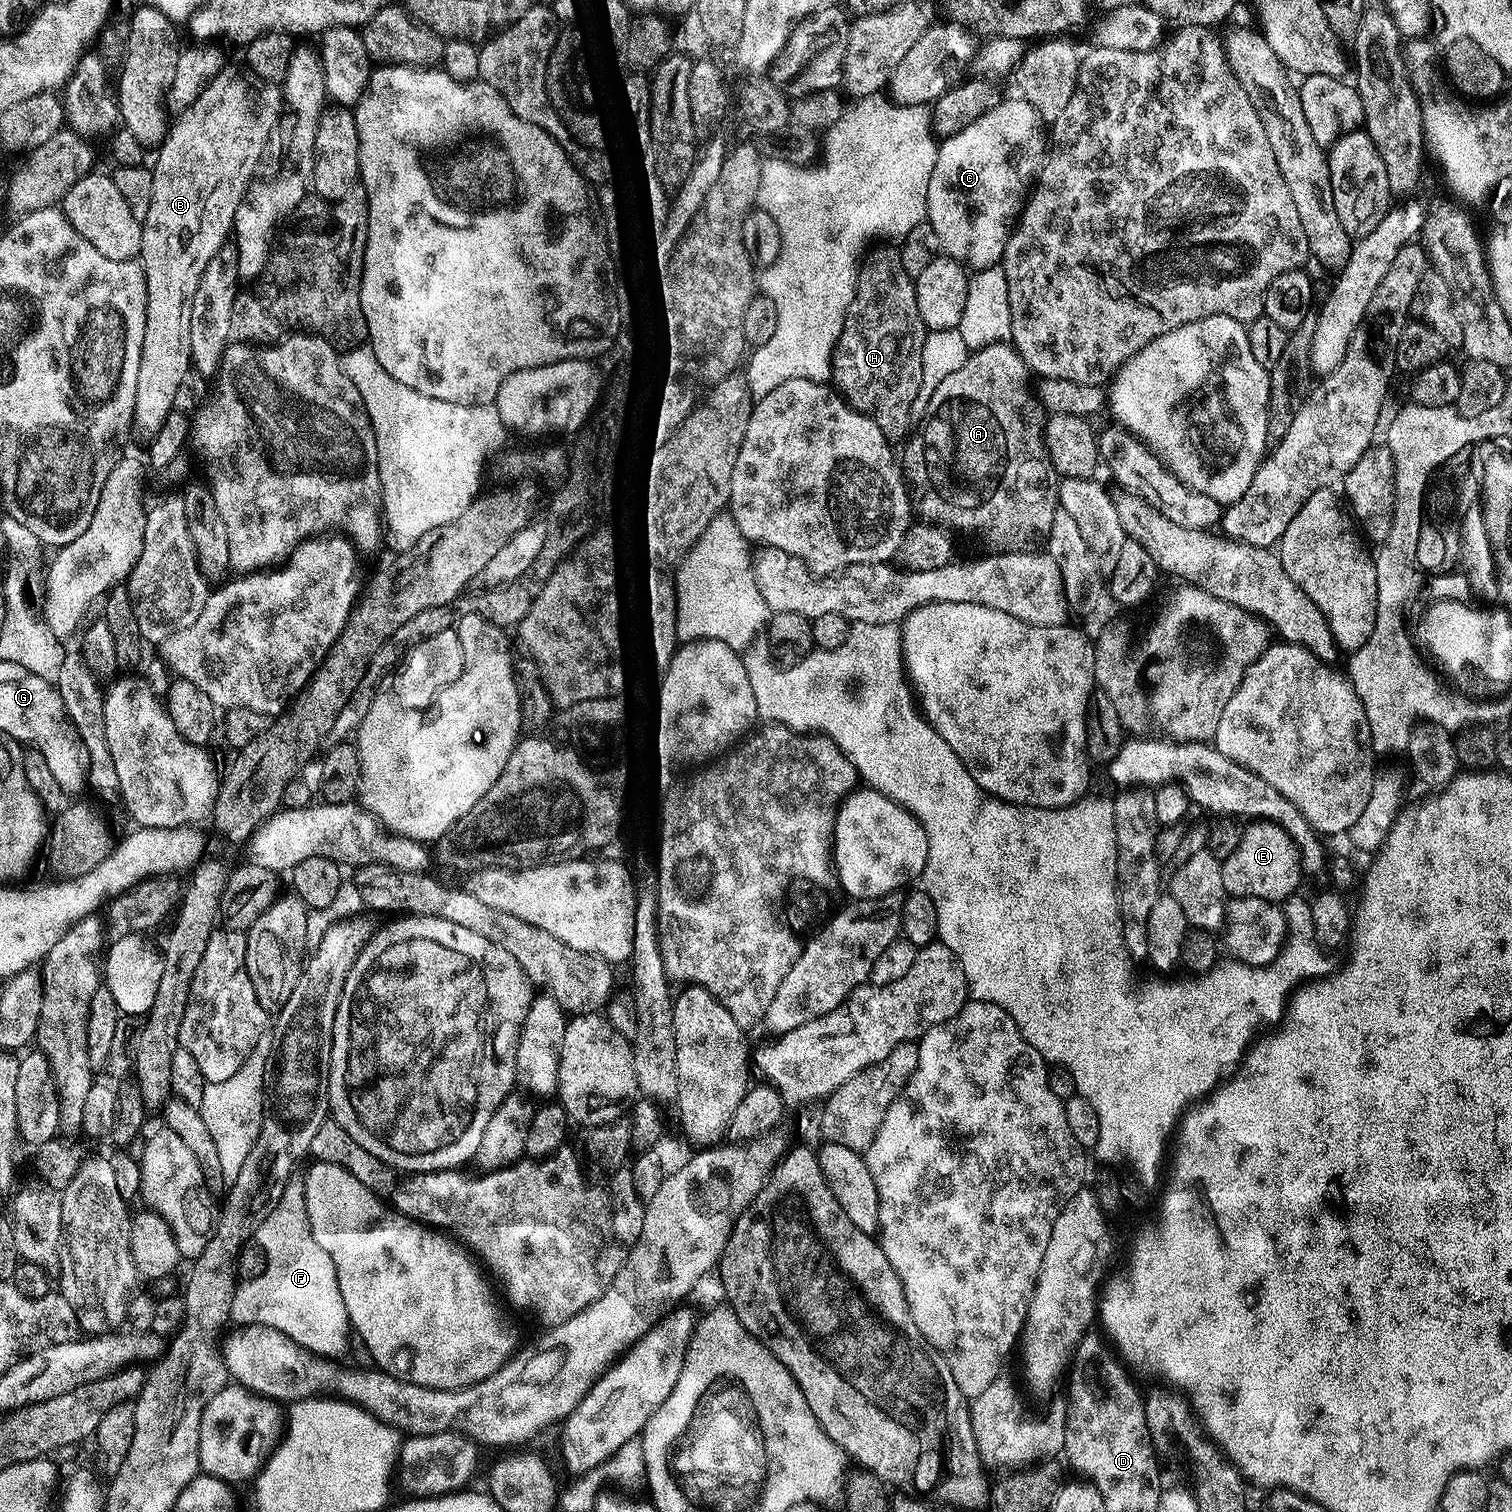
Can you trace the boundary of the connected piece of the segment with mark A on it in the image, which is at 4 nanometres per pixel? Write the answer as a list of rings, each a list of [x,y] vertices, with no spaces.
[[[1005,342],[1002,344],[991,344],[990,346],[986,346],[985,348],[977,348],[975,351],[969,355],[968,361],[965,362],[962,366],[958,366],[958,370],[954,370],[954,374],[946,374],[946,378],[942,378],[937,382],[937,384],[931,389],[930,392],[930,400],[931,407],[929,407],[922,423],[919,425],[918,430],[913,431],[910,439],[907,441],[906,447],[908,449],[904,452],[904,458],[902,454],[902,468],[906,473],[907,483],[910,485],[911,491],[914,493],[915,499],[918,501],[918,512],[920,512],[925,521],[929,524],[938,524],[941,528],[945,530],[951,530],[953,533],[956,532],[973,532],[974,535],[980,536],[980,540],[985,544],[987,551],[992,554],[999,554],[1001,552],[1027,552],[1029,550],[1036,550],[1041,547],[1047,541],[1048,536],[1051,534],[1051,527],[1054,526],[1054,516],[1055,510],[1058,507],[1058,501],[1060,499],[1060,481],[1061,477],[1058,475],[1056,468],[1050,462],[1050,458],[1048,457],[1048,451],[1046,450],[1046,446],[1044,445],[1044,422],[1046,419],[1046,412],[1044,408],[1041,407],[1041,401],[1037,399],[1035,395],[1033,397],[1030,393],[1024,389],[1024,379],[1030,376],[1029,369],[1027,365],[1024,363],[1022,357],[1020,357],[1019,352],[1016,351],[1015,347],[1011,343]]]

